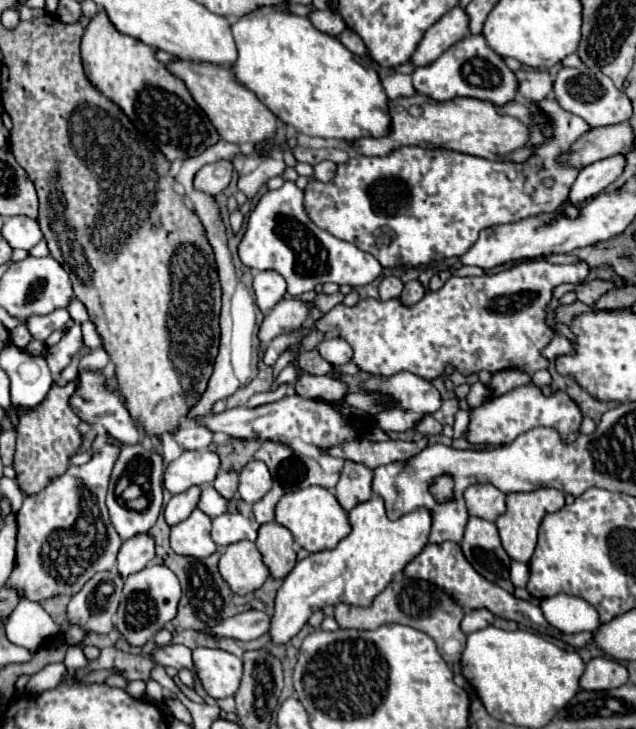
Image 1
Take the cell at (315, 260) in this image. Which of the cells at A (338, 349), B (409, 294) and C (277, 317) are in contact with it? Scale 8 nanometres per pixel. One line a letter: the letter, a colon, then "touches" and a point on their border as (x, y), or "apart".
A: apart
B: apart
C: touches (291, 297)

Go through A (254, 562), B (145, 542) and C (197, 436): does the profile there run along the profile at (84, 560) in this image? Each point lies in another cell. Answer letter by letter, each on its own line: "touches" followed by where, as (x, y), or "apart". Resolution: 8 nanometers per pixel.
A: apart
B: touches (117, 553)
C: apart

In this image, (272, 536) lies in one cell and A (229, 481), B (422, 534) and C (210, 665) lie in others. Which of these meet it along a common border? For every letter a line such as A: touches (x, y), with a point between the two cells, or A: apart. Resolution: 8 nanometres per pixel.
A: apart
B: touches (290, 570)
C: apart

